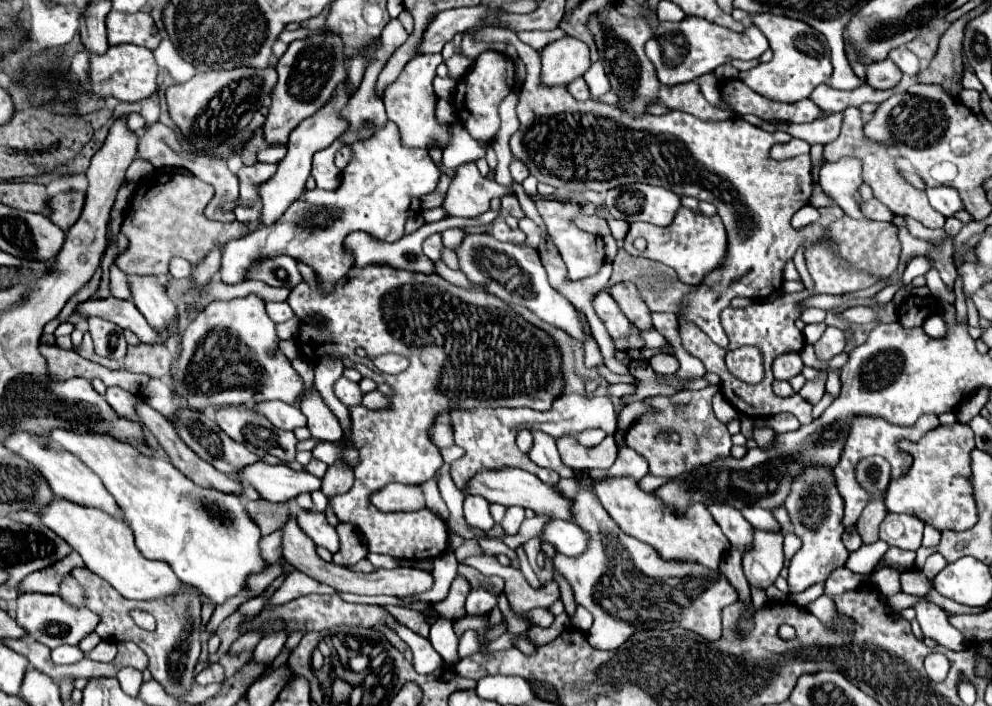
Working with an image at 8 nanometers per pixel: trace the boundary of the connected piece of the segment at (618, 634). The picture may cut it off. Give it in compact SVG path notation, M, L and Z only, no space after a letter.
M581 489L575 495L575 499L571 503L571 513L575 517L575 523L589 535L589 547L577 557L555 555L553 569L559 571L573 587L575 603L579 603L591 611L595 621L593 621L593 629L589 629L589 643L593 647L617 649L619 645L623 645L629 639L629 635L643 631L643 629L651 629L651 627L655 627L655 629L657 627L661 627L661 629L683 627L683 629L695 631L697 635L705 637L707 641L717 641L721 637L721 609L739 599L737 589L729 583L729 579L721 571L711 571L711 569L707 569L699 563L691 563L691 561L661 559L661 555L651 545L645 545L645 543L625 535L617 527L617 523L613 523L609 513L601 507L595 493L589 489Z

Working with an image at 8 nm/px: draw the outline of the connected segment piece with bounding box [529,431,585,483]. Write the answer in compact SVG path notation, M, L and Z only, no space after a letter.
M533 431L533 449L529 453L529 459L533 463L537 463L539 467L549 467L553 469L555 473L559 473L559 477L565 477L565 479L575 479L579 483L583 483L585 479L581 475L577 475L573 469L569 469L567 465L563 465L561 457L559 457L559 451L557 451L557 445L555 445L555 439L549 439L549 435L541 435L539 431L535 433Z

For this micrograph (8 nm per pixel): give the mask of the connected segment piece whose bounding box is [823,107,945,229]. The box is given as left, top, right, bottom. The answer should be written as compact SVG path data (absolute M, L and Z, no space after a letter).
M849 107L843 111L843 127L841 127L841 135L827 143L825 145L825 161L835 161L835 159L841 159L841 157L857 157L863 161L863 181L873 189L873 195L883 203L887 205L895 215L907 215L919 223L923 223L925 227L929 229L941 229L945 225L945 217L943 215L937 215L937 211L933 211L933 207L929 207L929 201L927 201L927 195L925 191L919 191L915 189L909 181L905 181L899 173L899 169L895 167L895 155L889 153L887 145L885 143L877 143L877 141L871 141L865 137L863 133L863 125L865 121L861 119L861 111L857 107Z

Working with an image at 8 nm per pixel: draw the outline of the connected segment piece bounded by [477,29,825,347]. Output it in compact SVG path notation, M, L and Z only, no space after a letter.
M483 29L477 33L481 41L503 41L517 49L519 59L527 67L527 77L523 81L519 93L517 115L521 121L519 131L511 137L511 153L519 161L529 167L529 173L535 175L541 183L557 187L561 193L575 193L575 191L609 191L619 185L629 183L647 183L665 187L677 195L689 195L699 201L709 201L717 207L719 217L723 219L727 231L727 255L725 261L709 271L703 281L689 291L681 307L677 311L677 323L689 321L697 325L709 339L719 345L727 347L727 335L721 325L720 315L725 307L729 307L731 299L735 297L749 297L749 299L765 299L779 291L783 283L783 267L789 259L793 259L799 245L811 245L825 237L825 230L817 223L807 225L803 229L791 227L791 217L801 207L807 205L813 197L815 179L813 179L813 161L811 155L799 155L791 159L777 161L771 157L771 147L775 143L789 143L791 135L783 131L767 133L759 127L743 119L727 119L727 121L701 121L689 113L675 113L669 111L663 117L643 115L631 117L625 115L621 109L605 103L577 101L567 91L567 87L545 87L541 83L541 55L519 41L517 33L511 29Z

